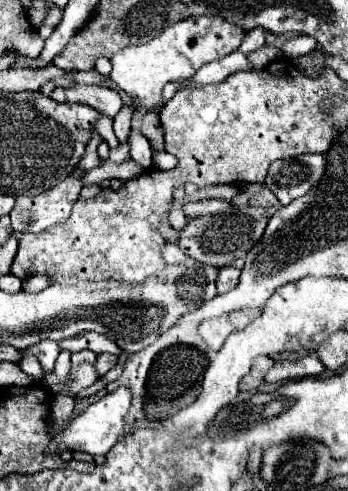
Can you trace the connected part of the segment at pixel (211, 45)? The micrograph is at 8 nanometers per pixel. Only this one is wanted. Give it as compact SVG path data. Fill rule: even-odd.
M198 16L188 18L184 22L176 22L174 26L166 28L160 36L150 40L142 46L128 46L122 52L114 54L112 58L112 72L110 80L114 82L116 90L124 94L134 110L146 110L152 112L154 108L164 106L162 90L168 82L186 82L190 76L198 72L208 62L214 62L234 50L240 48L242 38L246 34L238 30L238 26L228 24L220 16ZM134 98L140 102L140 106L134 104Z

